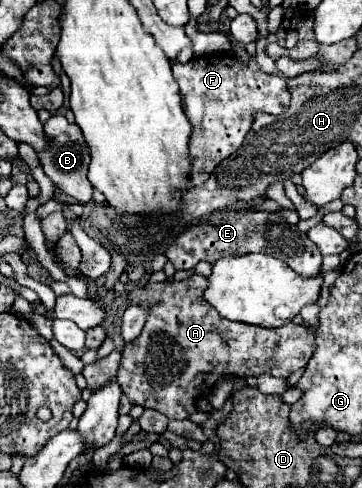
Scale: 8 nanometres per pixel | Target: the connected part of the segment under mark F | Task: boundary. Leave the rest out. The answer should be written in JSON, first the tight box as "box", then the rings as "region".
{"box":[172,53,290,185],"region":[[[214,53],[194,57],[188,63],[172,65],[174,79],[180,85],[184,113],[194,125],[190,139],[192,157],[192,185],[204,185],[226,157],[236,153],[250,131],[252,115],[256,111],[280,115],[288,109],[290,93],[286,81],[278,75],[268,75],[264,71],[252,71],[246,63],[240,63],[232,53]]]}

